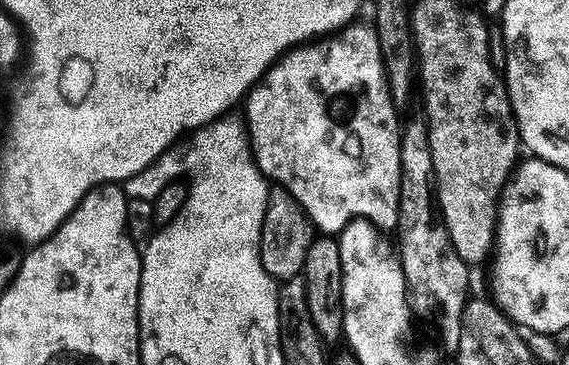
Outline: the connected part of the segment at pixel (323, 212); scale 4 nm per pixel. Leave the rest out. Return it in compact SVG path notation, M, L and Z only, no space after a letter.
M350 23L344 29L332 35L326 35L314 40L312 43L299 45L295 49L290 49L287 53L282 53L275 64L265 72L264 77L249 90L243 102L243 110L245 109L243 121L247 126L247 136L254 165L259 167L259 171L266 179L276 183L280 188L286 189L296 199L301 210L313 222L314 230L325 235L340 234L341 230L345 229L349 223L358 219L369 221L382 231L398 228L402 132L399 125L397 127L397 113L399 111L394 105L387 87L385 72L383 71L383 59L379 51L377 30L368 24L366 24L367 26L357 24Z

